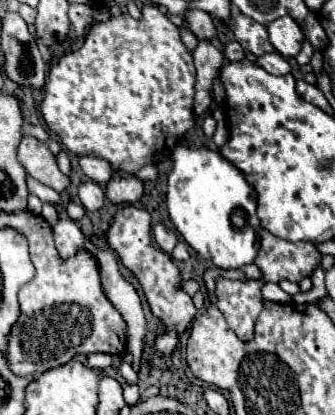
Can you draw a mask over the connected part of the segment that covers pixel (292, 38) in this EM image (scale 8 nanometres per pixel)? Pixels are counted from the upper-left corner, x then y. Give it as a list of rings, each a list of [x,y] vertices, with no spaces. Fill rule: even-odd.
[[[282,16],[282,18],[276,18],[274,22],[270,22],[268,24],[268,34],[270,34],[272,46],[282,56],[286,56],[286,58],[298,56],[304,34],[302,34],[300,26],[290,16]]]

